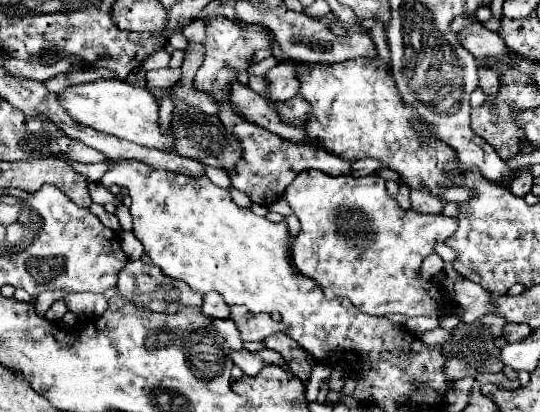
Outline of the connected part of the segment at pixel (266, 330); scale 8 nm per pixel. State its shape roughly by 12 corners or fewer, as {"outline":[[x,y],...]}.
{"outline":[[231,306],[231,320],[241,340],[261,342],[273,332],[285,332],[285,322],[269,314],[249,314]]}

